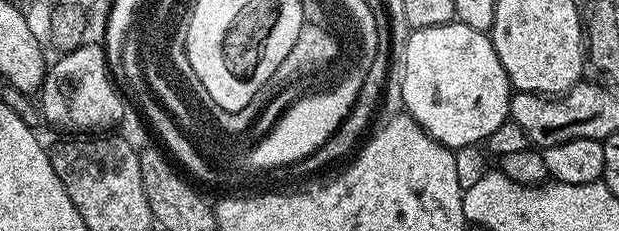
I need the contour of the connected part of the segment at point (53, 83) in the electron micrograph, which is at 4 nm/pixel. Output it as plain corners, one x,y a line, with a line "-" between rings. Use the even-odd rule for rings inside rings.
86,41
75,50
62,54
46,70
39,92
41,113
53,127
70,134
109,131
115,121
123,117
125,105
107,79
105,67
108,56
100,43

